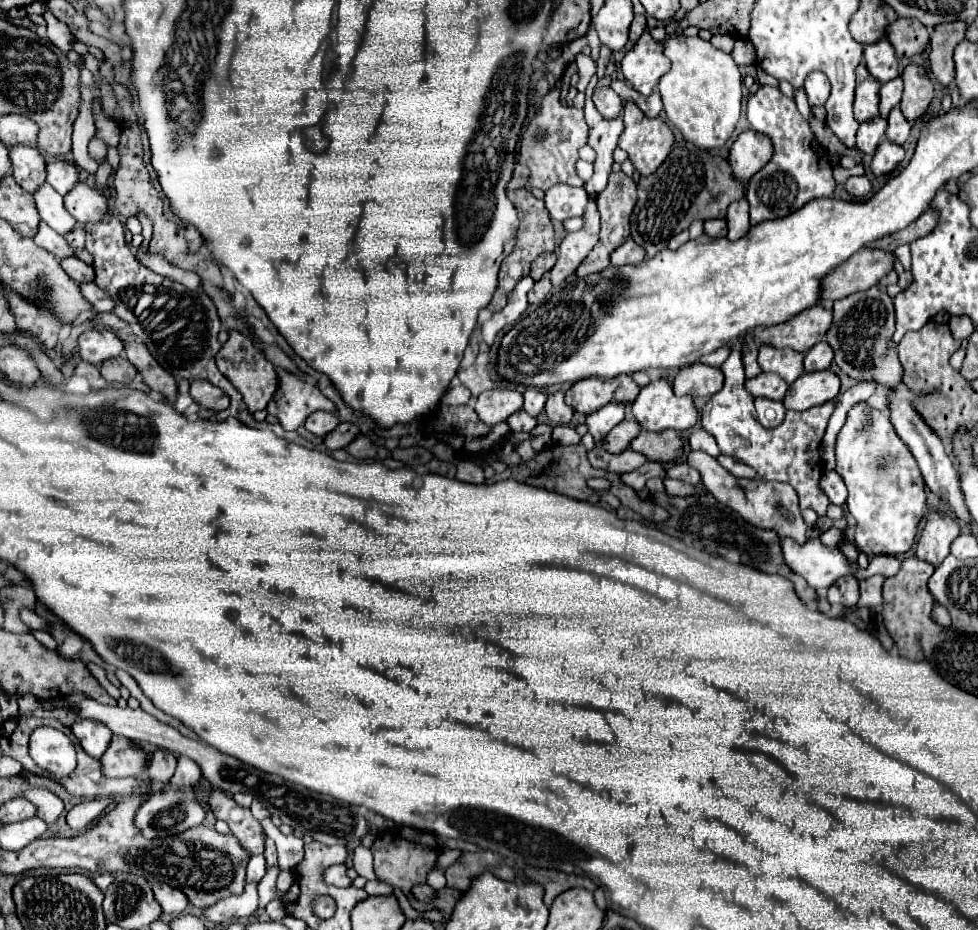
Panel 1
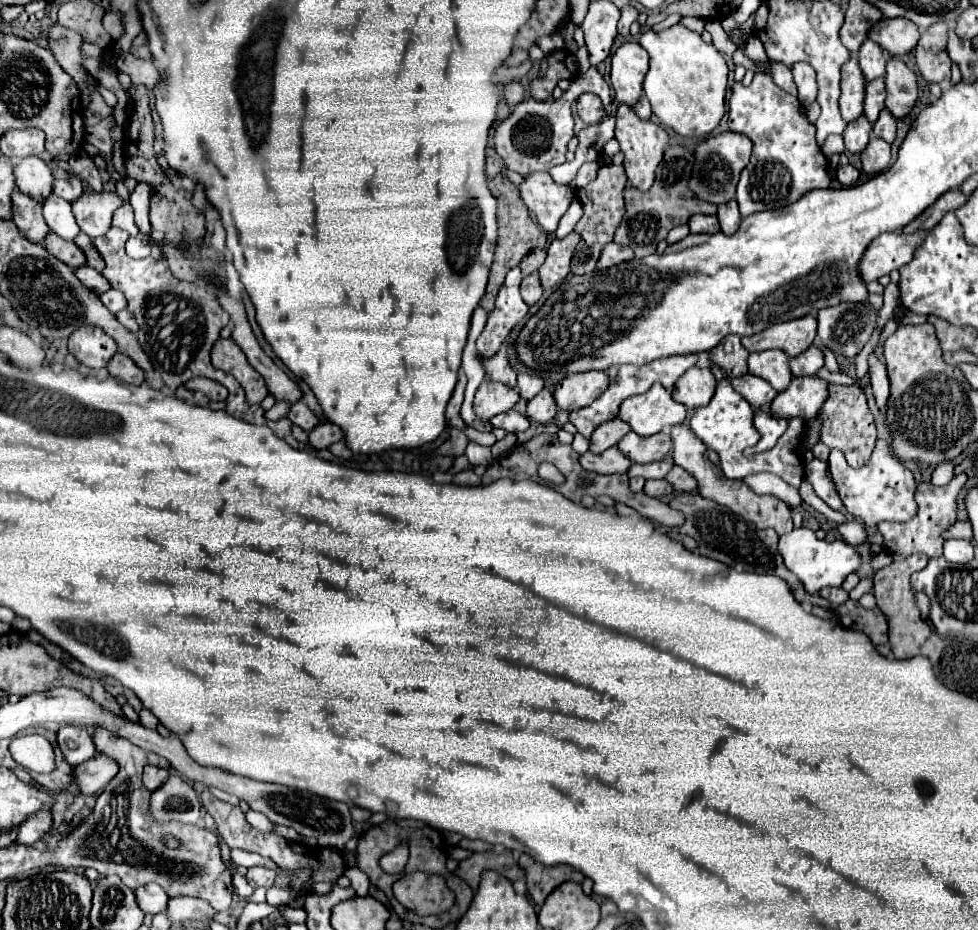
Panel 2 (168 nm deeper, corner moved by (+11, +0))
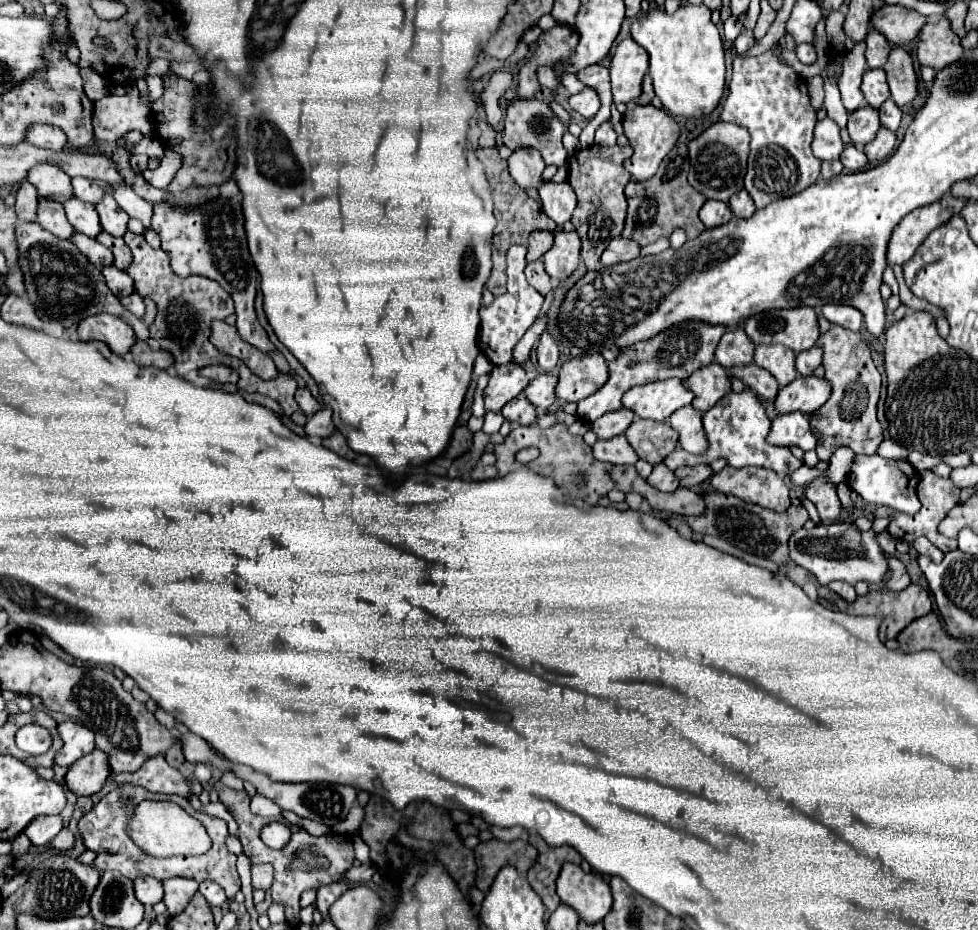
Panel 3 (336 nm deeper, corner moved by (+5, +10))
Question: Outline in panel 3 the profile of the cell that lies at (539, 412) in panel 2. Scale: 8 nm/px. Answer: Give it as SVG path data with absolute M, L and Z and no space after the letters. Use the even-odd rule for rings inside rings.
M541 373L537 375L525 389L525 397L537 407L537 409L543 409L547 411L557 395L555 395L555 387L557 387L557 377L551 375L551 373Z

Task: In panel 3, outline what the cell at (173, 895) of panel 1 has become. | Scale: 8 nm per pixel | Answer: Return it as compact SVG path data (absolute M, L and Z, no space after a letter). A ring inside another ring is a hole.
M137 877L133 881L133 885L135 885L135 895L143 905L155 905L155 903L163 901L163 889L161 889L159 879Z

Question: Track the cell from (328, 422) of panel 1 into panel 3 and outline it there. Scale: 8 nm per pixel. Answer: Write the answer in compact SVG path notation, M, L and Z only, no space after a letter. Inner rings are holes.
M297 389L297 393L295 393L295 401L297 401L297 405L301 407L301 411L307 415L307 417L311 417L313 413L317 413L321 407L319 407L319 403L311 397L311 393L307 391L307 389Z

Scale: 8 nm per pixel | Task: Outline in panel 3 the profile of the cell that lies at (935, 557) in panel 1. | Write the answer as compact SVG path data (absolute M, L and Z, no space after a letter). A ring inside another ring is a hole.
M923 471L923 473L921 473L921 481L919 481L919 485L917 485L917 495L919 495L919 501L921 501L923 507L921 507L921 511L917 511L915 515L899 513L899 511L893 511L893 509L887 509L887 507L877 507L875 515L877 515L877 517L887 517L887 519L889 519L887 531L889 531L895 539L907 541L909 545L911 545L917 537L927 537L927 539L929 539L935 547L939 547L943 553L957 549L957 539L949 539L949 537L939 535L937 525L939 525L939 523L943 521L943 517L959 503L959 487L955 487L951 479L941 479L941 477L937 477L933 471Z

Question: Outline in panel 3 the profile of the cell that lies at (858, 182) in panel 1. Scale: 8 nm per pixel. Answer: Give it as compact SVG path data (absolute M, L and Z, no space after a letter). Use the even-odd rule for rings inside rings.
M849 145L841 153L841 163L847 171L861 171L867 165L867 157L863 151L859 151L855 145Z

